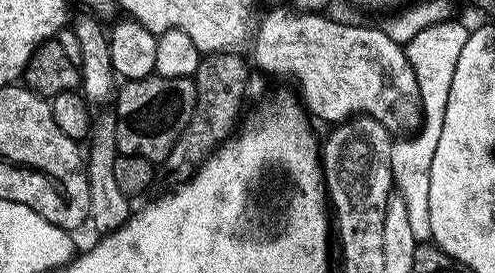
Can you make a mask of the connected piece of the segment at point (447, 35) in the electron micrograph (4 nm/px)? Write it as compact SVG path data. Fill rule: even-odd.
M458 19L436 23L421 31L404 48L406 57L416 71L422 96L422 123L413 135L394 141L392 147L392 171L394 184L399 196L408 207L408 219L412 235L419 243L429 242L432 238L432 215L428 211L428 187L432 175L432 159L436 155L436 143L440 143L440 131L444 131L444 111L448 107L448 91L452 87L452 75L456 75L456 59L464 43L468 43L470 29L462 26Z

